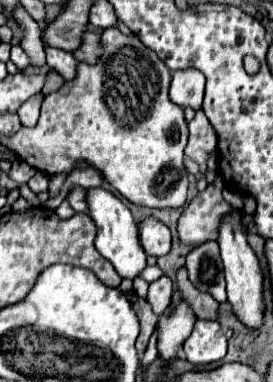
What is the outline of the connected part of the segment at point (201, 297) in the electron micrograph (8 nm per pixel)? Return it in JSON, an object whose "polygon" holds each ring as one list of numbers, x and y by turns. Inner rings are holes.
{"polygon":[[184,268,178,272,178,288,180,288,182,298,192,306,194,314,200,320,218,320,218,306,220,304,216,300,212,300,212,296,208,296,206,292,196,290,192,286,192,282,188,280,188,274]]}

